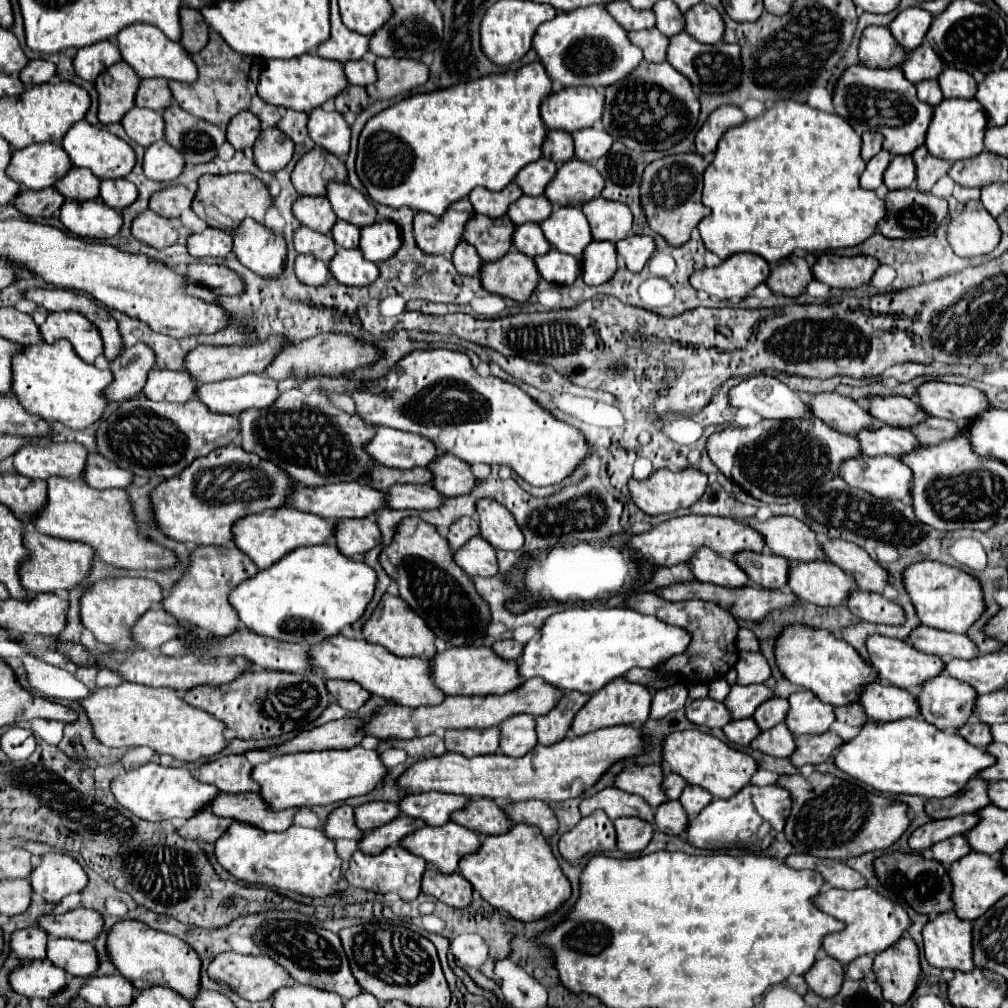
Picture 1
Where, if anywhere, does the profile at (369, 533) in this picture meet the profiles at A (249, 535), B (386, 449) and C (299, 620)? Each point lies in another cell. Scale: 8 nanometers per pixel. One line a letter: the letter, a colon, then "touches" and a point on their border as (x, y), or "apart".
A: touches (334, 531)
B: apart
C: touches (340, 550)

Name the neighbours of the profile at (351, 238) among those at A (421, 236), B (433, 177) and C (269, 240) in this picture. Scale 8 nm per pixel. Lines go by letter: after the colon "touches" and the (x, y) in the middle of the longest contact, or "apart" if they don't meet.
A: apart
B: apart
C: apart

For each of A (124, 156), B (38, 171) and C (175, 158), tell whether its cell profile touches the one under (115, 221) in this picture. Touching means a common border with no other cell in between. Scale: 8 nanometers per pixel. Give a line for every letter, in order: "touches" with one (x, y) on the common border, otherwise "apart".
A: apart
B: apart
C: apart

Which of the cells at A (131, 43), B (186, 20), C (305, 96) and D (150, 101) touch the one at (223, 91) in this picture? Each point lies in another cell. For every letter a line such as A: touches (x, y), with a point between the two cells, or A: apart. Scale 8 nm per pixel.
A: touches (196, 73)
B: touches (205, 43)
C: touches (257, 91)
D: touches (170, 90)

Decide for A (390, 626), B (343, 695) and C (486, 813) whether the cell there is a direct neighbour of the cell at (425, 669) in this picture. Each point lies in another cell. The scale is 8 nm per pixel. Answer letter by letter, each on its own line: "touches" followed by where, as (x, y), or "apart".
A: touches (387, 649)
B: touches (352, 680)
C: apart

